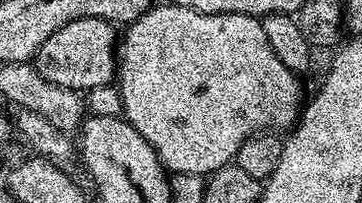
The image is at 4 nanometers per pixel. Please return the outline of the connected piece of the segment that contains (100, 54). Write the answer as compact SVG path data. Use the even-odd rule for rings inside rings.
M78 17L73 23L65 23L35 54L33 64L49 83L57 83L66 89L86 91L93 87L110 85L117 77L116 26L100 17Z

